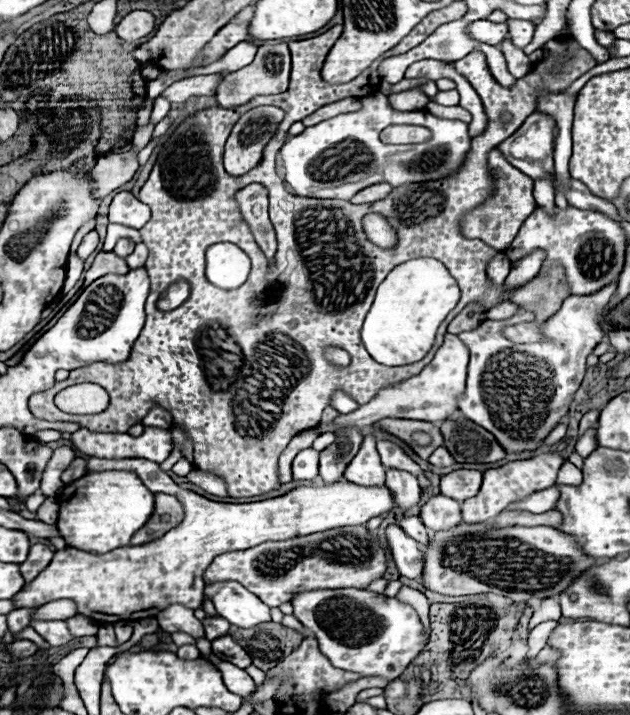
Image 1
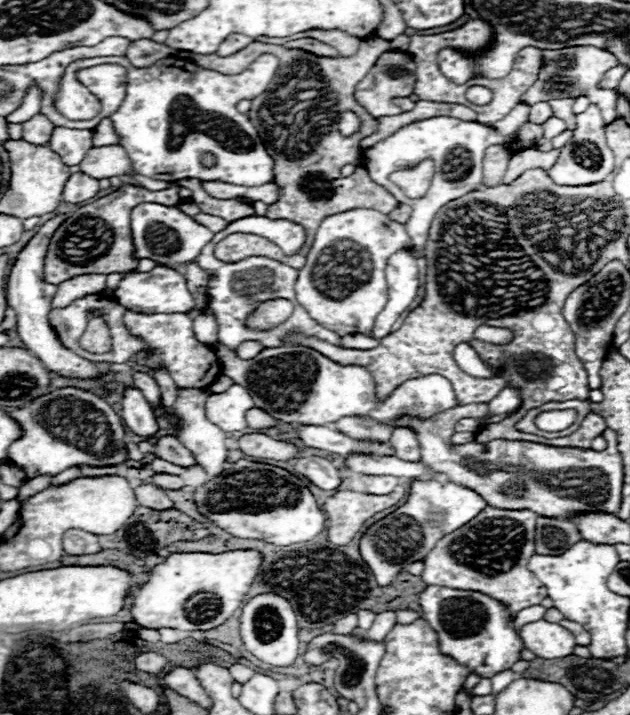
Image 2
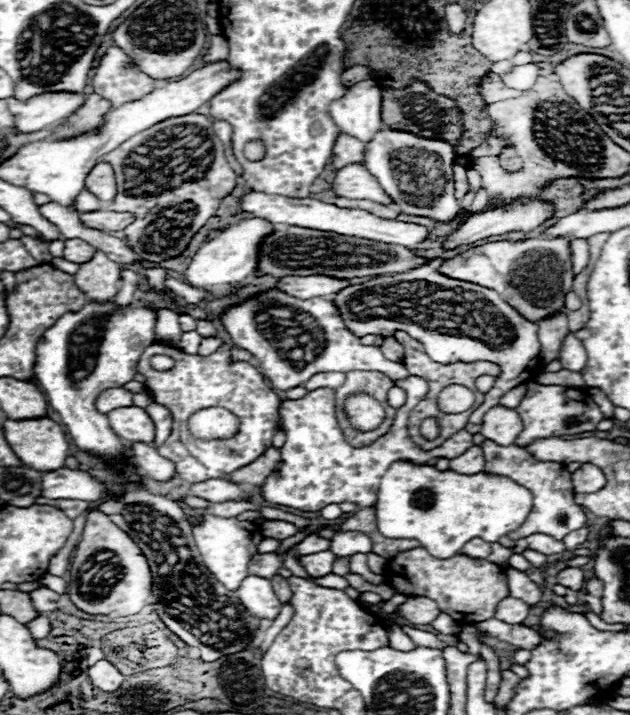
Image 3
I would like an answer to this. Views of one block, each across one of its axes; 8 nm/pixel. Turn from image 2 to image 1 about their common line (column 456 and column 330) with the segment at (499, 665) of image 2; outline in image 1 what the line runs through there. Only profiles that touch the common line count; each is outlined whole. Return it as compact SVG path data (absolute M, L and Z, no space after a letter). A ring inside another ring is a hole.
M358 588L318 590L306 594L302 592L302 596L296 596L292 600L292 606L294 606L294 616L314 634L314 638L320 644L320 652L332 662L332 666L346 672L356 672L364 678L378 676L392 682L426 646L426 634L416 610L410 604L400 602L396 598L388 598L384 594L358 590Z

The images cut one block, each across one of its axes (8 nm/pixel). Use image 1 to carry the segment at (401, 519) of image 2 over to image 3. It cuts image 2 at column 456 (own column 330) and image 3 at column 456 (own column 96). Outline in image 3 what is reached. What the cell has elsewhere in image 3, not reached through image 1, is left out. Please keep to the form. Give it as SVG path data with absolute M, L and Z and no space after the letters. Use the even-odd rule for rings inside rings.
M472 446L468 448L468 452L464 452L458 458L450 460L450 470L460 472L460 474L476 474L484 470L484 454L480 446ZM414 548L412 552L402 552L388 560L386 570L386 584L404 596L426 596L432 598L440 612L450 614L460 624L484 622L494 618L496 606L500 600L510 596L508 578L502 566L492 564L484 558L468 558L464 554L452 556L448 560L434 558L424 548Z

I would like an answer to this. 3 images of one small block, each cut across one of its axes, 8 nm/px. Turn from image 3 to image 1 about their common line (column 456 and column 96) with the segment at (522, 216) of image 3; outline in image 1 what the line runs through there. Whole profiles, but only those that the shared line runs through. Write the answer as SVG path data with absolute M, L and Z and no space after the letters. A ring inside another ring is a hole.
M90 230L90 232L82 238L82 244L78 246L78 256L86 260L86 258L96 250L96 246L98 246L98 232L96 232L96 230Z

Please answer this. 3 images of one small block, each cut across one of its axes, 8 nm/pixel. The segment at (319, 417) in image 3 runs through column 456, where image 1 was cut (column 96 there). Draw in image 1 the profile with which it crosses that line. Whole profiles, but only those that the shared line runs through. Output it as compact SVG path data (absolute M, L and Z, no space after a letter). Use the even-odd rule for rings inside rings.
M144 426L140 436L112 434L112 432L90 432L80 428L72 434L72 446L86 456L104 458L146 458L152 462L164 462L172 452L170 430Z

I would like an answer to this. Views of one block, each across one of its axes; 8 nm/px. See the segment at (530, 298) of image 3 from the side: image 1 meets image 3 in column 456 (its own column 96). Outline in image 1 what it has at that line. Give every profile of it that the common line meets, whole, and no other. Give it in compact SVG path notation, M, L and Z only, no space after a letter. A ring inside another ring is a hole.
M100 252L96 256L96 260L92 262L90 270L86 272L84 286L92 284L100 276L106 276L106 274L126 274L126 272L128 272L128 266L126 266L124 258L114 256L114 252Z

